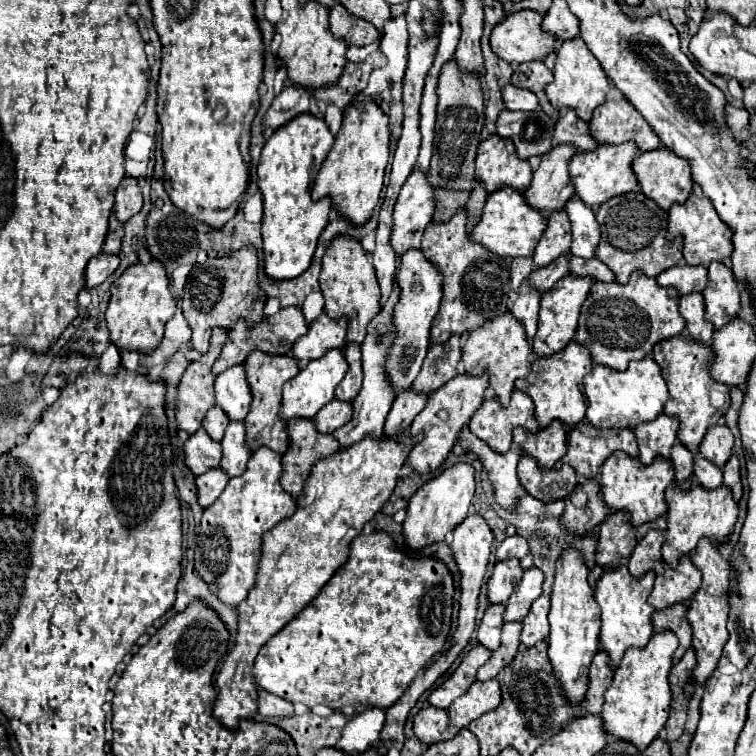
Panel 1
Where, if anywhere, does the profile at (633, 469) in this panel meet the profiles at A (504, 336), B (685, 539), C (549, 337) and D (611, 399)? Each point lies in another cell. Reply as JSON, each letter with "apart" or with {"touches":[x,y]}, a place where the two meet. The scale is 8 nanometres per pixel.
{"A":"apart","B":{"touches":[665,498]},"C":"apart","D":"apart"}

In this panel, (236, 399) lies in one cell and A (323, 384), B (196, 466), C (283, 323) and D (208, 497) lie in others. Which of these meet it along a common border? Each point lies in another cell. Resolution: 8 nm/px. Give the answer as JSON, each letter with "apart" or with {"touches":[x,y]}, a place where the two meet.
{"A":"apart","B":"apart","C":{"touches":[227,368]},"D":"apart"}

